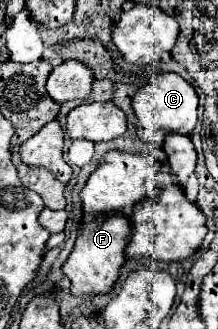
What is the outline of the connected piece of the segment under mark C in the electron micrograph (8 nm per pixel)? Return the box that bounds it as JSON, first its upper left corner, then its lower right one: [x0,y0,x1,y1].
[133,73,199,147]

